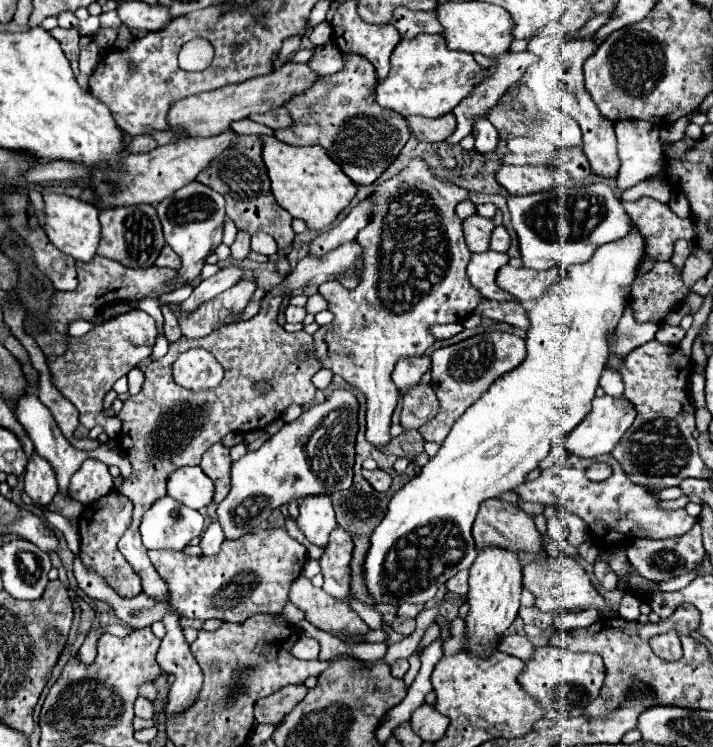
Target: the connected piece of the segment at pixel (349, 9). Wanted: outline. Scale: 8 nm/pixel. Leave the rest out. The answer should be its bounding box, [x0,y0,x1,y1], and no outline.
[332,1,402,81]

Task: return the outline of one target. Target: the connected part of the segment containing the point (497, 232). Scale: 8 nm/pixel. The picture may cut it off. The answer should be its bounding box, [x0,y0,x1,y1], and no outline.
[490,227,510,253]

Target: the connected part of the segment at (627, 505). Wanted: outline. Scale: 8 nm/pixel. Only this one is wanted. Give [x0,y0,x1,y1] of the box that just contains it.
[514,455,696,549]

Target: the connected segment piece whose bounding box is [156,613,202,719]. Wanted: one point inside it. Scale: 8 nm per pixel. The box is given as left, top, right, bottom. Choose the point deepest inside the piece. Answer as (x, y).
(175, 657)

